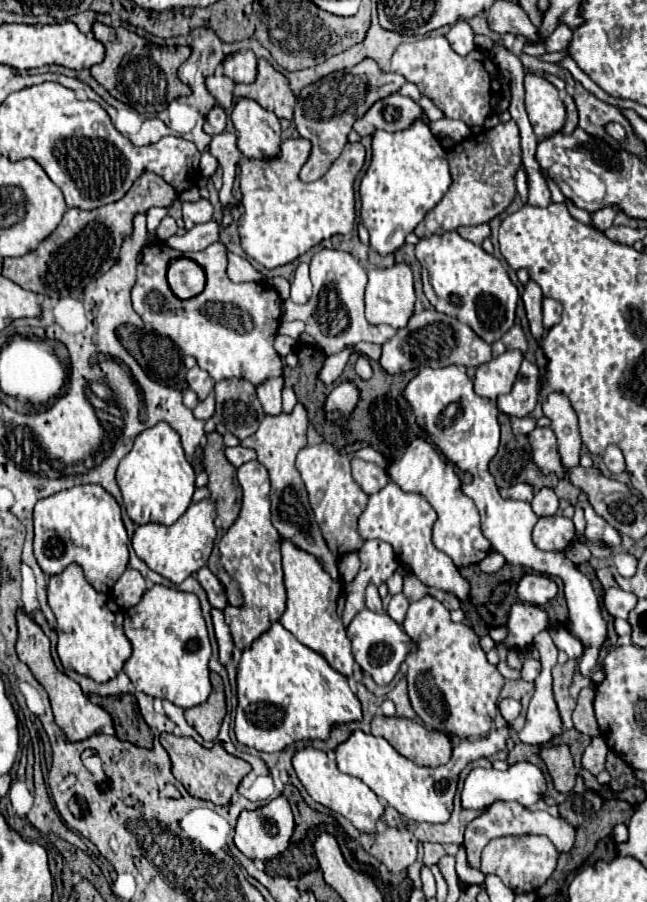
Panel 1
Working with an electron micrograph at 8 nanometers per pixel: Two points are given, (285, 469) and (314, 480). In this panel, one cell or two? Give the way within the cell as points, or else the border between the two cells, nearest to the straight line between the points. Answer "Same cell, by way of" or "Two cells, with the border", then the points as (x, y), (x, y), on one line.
Two cells, with the border (308, 445), (299, 451), (296, 458), (296, 466), (307, 488), (309, 503), (311, 504), (315, 521), (327, 542), (328, 548), (336, 557)

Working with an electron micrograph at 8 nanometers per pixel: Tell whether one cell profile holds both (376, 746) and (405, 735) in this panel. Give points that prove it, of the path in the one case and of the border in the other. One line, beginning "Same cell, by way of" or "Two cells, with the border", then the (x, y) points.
Two cells, with the border (371, 733), (377, 737), (387, 739), (407, 759), (411, 759), (417, 765), (427, 767), (438, 767), (447, 763), (452, 755), (453, 743)

